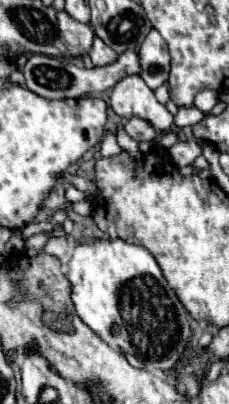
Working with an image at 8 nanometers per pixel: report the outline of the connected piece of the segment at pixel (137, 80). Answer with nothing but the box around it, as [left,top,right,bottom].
[110,74,174,132]

